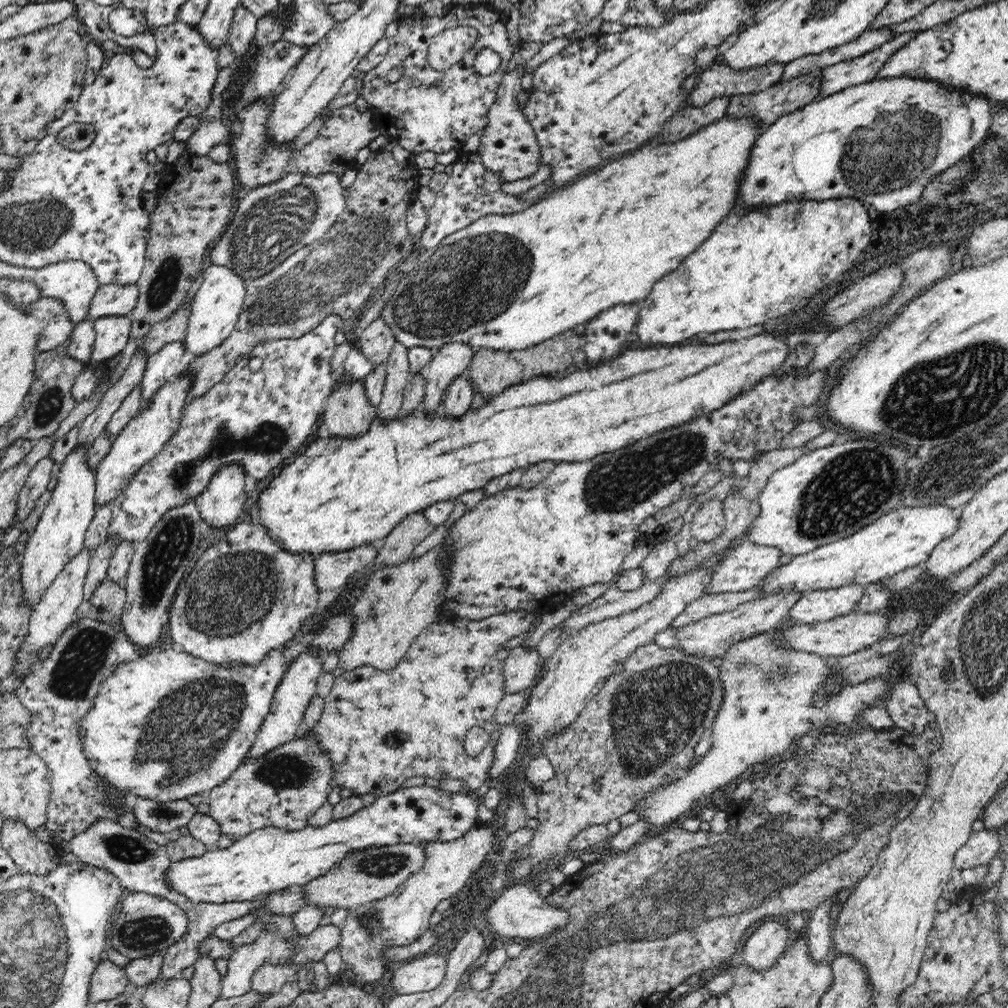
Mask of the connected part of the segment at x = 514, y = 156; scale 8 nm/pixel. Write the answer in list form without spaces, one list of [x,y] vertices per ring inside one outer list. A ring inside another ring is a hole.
[[[512,65],[506,72],[495,101],[489,106],[487,125],[482,130],[480,145],[477,148],[482,166],[499,176],[504,183],[514,182],[520,178],[529,178],[532,182],[538,168],[541,166],[542,154],[536,133],[518,105],[516,97],[521,92],[521,79],[526,74],[521,68],[515,69]]]

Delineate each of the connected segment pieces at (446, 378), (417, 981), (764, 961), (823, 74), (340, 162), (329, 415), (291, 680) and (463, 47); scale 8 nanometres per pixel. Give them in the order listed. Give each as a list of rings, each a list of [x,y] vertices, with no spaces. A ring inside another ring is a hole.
[[[450,341],[434,351],[433,357],[421,372],[426,383],[422,410],[426,413],[440,411],[447,386],[450,386],[454,377],[468,371],[473,356],[472,346],[462,342]]]
[[[445,951],[422,958],[412,958],[392,972],[390,986],[396,995],[414,995],[434,990],[446,976]]]
[[[776,921],[765,922],[745,942],[743,958],[756,971],[768,970],[795,935],[786,925]]]
[[[918,32],[896,34],[893,40],[876,48],[876,50],[819,70],[821,96],[818,99],[840,93],[842,90],[850,88],[850,86],[871,82],[876,78],[878,70],[884,66],[885,62],[888,62],[888,58],[892,57],[900,48],[906,46],[917,34]]]
[[[342,105],[342,108],[332,111],[331,115],[325,119],[319,135],[301,148],[295,158],[296,170],[308,176],[333,172],[342,178],[346,170],[358,169],[355,161],[359,150],[368,146],[381,133],[370,110],[359,112],[356,106]]]
[[[342,372],[333,376],[334,384],[323,410],[326,430],[334,437],[364,434],[377,418],[377,406],[366,397],[363,381],[352,381]]]
[[[311,650],[302,652],[290,662],[288,670],[284,672],[284,676],[282,676],[280,684],[275,690],[269,713],[247,752],[247,760],[256,760],[256,758],[268,754],[274,748],[290,742],[292,738],[296,738],[298,725],[303,720],[304,712],[306,712],[306,708],[308,708],[308,704],[310,704],[310,700],[312,700],[316,692],[316,682],[318,682],[320,672],[323,671],[322,663],[322,656],[318,656],[315,652],[311,652]]]
[[[470,26],[444,30],[432,38],[427,52],[428,64],[436,71],[448,70],[462,60],[477,39],[478,32]]]

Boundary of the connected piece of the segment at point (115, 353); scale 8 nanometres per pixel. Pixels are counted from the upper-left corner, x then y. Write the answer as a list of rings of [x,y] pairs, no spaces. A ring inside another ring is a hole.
[[[102,316],[102,318],[96,318],[93,321],[93,327],[95,339],[88,361],[92,362],[92,364],[104,362],[104,360],[110,361],[111,359],[116,361],[129,340],[129,332],[131,329],[130,319],[127,316]]]

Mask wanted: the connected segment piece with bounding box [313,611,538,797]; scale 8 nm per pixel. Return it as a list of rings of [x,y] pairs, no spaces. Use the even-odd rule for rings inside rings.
[[[528,611],[494,614],[478,621],[461,617],[446,624],[436,624],[435,619],[414,640],[404,658],[390,670],[360,666],[336,677],[325,698],[323,713],[313,727],[319,749],[332,762],[336,783],[341,788],[352,789],[358,796],[372,794],[381,797],[399,790],[413,776],[460,778],[470,787],[470,792],[477,793],[492,766],[502,728],[495,721],[495,712],[506,694],[505,678],[503,662],[496,654],[507,641],[533,630],[536,620],[538,614]],[[474,726],[487,730],[489,739],[479,755],[470,756],[463,744],[466,732]]]

